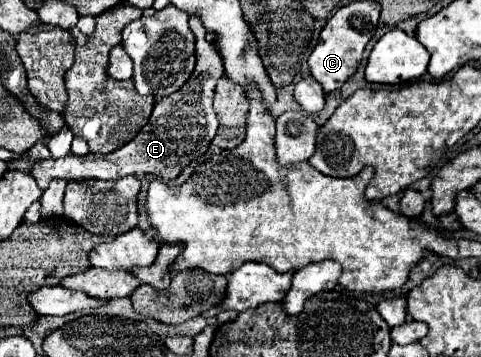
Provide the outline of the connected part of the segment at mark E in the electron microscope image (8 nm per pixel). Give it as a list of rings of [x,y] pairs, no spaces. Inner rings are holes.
[[[189,17],[189,27],[197,39],[197,65],[191,79],[173,95],[157,97],[149,123],[139,131],[139,135],[123,145],[121,149],[99,155],[89,153],[85,157],[67,155],[63,159],[43,159],[31,169],[37,185],[45,191],[51,179],[65,179],[65,181],[79,181],[79,179],[121,179],[127,175],[143,177],[153,175],[161,181],[173,181],[181,175],[181,171],[197,157],[201,157],[209,143],[215,137],[219,121],[213,111],[213,91],[217,81],[223,77],[223,61],[213,43],[205,41],[205,27],[201,25],[199,17]]]

